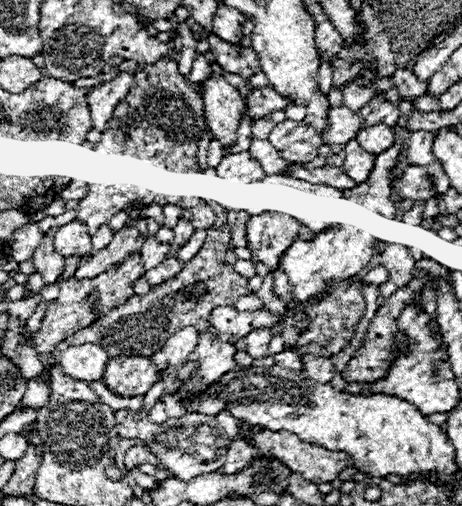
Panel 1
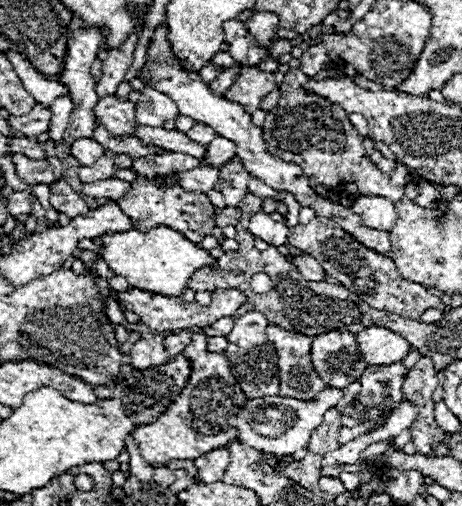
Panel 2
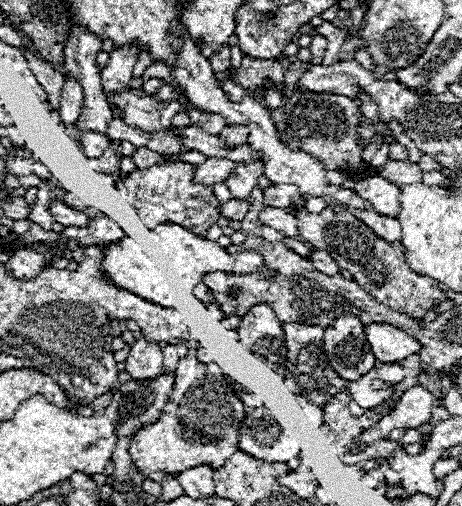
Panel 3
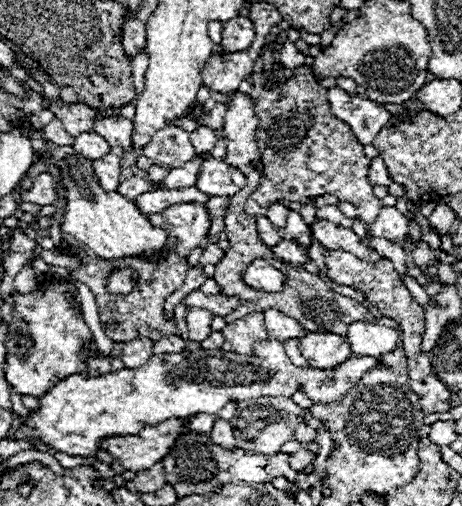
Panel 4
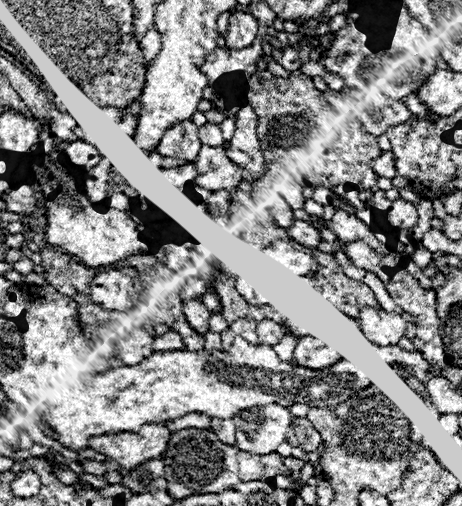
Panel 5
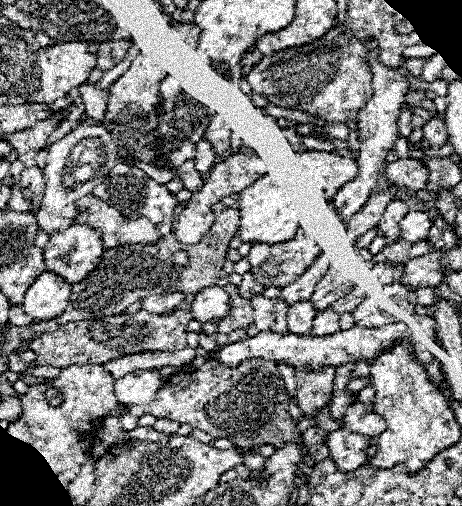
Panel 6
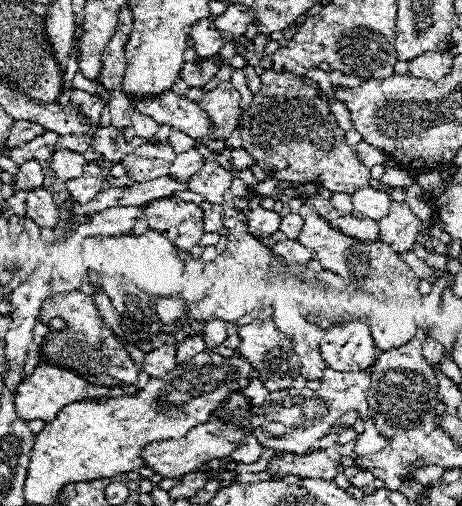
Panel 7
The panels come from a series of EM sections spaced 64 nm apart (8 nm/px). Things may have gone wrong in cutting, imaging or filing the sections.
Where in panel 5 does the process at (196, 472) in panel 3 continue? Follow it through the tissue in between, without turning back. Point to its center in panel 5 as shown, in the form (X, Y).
(226, 429)

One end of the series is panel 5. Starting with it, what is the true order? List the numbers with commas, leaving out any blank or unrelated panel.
5, 4, 1, 7, 6, 2, 3

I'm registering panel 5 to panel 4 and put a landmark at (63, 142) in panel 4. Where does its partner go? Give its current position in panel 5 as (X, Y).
(50, 154)

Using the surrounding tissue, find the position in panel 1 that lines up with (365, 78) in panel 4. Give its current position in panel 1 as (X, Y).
(100, 58)

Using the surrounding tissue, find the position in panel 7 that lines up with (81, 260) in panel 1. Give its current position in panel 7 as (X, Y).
(368, 227)

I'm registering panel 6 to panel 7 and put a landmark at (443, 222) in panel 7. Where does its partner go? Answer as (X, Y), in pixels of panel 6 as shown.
(59, 418)

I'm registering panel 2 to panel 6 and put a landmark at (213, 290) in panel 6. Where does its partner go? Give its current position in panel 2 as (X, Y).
(257, 237)

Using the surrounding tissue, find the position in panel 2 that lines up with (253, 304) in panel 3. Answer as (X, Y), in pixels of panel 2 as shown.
(244, 313)

